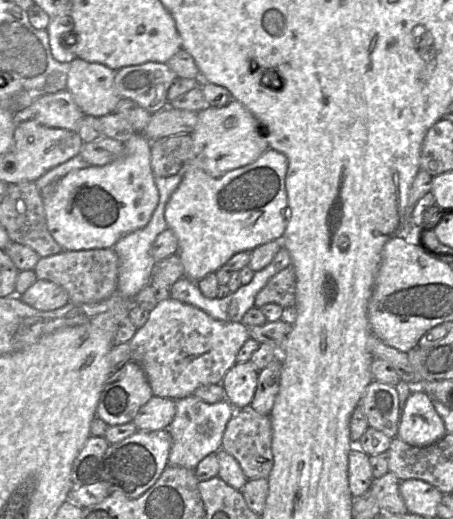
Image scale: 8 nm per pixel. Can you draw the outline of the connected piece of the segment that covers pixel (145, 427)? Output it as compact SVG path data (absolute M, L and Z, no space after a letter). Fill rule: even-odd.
M152 396L140 407L131 422L137 431L154 431L166 429L175 415L175 400Z

